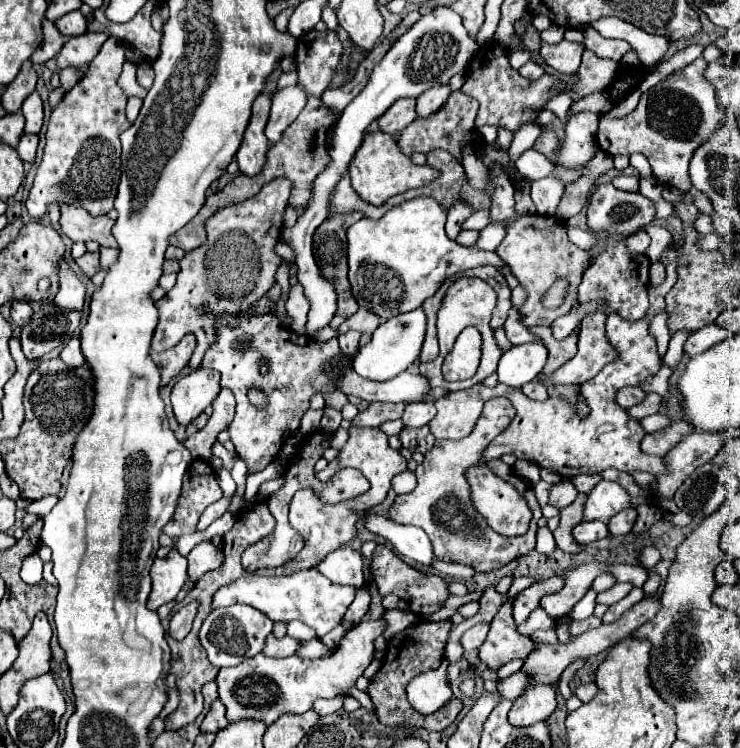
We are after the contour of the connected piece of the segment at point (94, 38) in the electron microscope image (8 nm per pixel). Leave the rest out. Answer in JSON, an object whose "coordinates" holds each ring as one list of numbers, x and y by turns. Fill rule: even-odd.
{"coordinates":[[91,31,77,37,69,37,57,55,57,67,59,69,75,67,79,71,79,77,83,77,87,73,91,59,99,53,105,41,107,41,105,33,91,33]]}

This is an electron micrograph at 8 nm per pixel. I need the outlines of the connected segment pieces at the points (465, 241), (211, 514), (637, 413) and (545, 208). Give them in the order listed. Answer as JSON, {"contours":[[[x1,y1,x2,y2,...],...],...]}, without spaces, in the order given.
{"contours":[[[462,230,456,238,457,243,460,245,471,247,475,245,479,239,479,231,477,230]],[[232,496,229,498,222,497,220,500,207,507,200,517,197,531,204,531,212,522,227,512,231,499]],[[649,393,649,395,645,397,645,401,639,403,639,405,635,405,635,407,631,407,629,413,631,413,633,419,639,421,639,419,643,419,643,417,647,417,647,415,659,413,659,409,661,409,661,395]],[[555,175,533,181,531,199,533,199,535,207,537,207,537,213,545,215,545,217,555,215,555,209,557,209,559,201,561,201,563,193,565,193,565,187,567,187,567,183,563,183]]]}

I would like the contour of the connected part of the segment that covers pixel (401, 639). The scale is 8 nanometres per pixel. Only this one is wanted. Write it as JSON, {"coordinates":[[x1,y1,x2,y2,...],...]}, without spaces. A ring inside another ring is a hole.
{"coordinates":[[421,621,419,625,409,627,403,635,393,637,389,641,389,651,387,651,385,663,379,669,379,673,373,677,373,681,367,689,371,701,375,703,375,715,383,725,411,725,411,727,419,725,429,731,443,731,457,719,457,715,463,707,459,699,455,699,455,705,441,707,439,711,435,711,431,715,421,715,409,705,407,695,405,695,405,687,413,677,417,677,419,673,425,673,429,669,437,669,441,665,449,631,451,631,451,621,439,621,439,623]]}

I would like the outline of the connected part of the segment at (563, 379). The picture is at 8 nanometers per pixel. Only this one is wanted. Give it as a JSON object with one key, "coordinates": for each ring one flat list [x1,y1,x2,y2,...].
{"coordinates":[[591,313,579,325,579,349,573,359,569,359,561,369,549,375,543,383,553,385,581,385,597,375,607,363,617,359,617,349,609,343,605,335,607,313]]}

